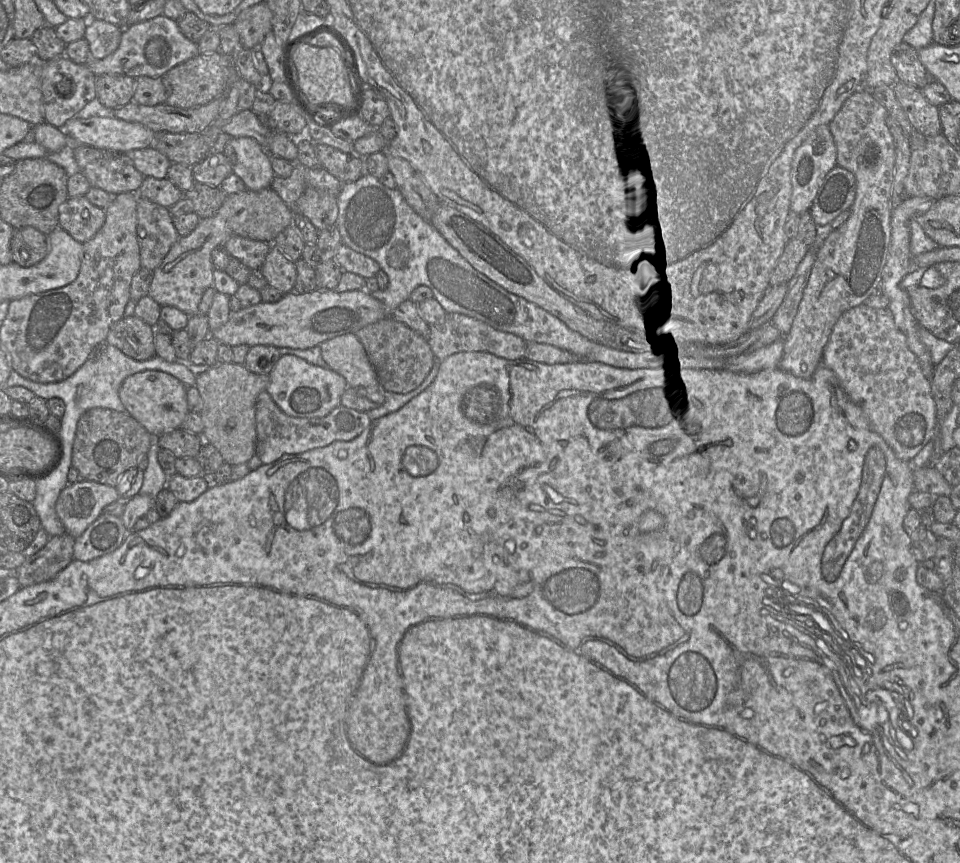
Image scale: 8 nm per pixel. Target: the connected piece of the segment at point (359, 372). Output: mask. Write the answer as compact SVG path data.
M354 333L326 340L320 347L330 369L343 376L348 387L380 388L377 373Z

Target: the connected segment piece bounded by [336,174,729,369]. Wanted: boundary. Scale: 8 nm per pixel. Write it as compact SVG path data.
M367 174L355 182L342 184L337 197L338 217L336 226L340 232L342 243L352 250L364 254L375 260L389 279L386 289L371 292L371 296L377 299L390 316L394 309L408 300L413 290L420 286L428 286L434 298L441 304L447 313L464 314L491 327L515 334L527 343L546 343L567 350L583 361L594 361L619 368L673 368L673 369L723 369L729 362L725 358L703 358L693 356L679 356L671 354L653 353L645 351L624 351L616 349L596 341L590 340L577 331L572 330L561 319L551 314L542 307L517 296L486 275L477 271L427 220L417 214L406 202L401 192L383 185L379 179Z

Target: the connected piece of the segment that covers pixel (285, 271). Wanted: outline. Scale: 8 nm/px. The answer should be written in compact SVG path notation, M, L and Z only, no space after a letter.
M273 243L261 267L261 271L268 285L283 294L293 291L297 277L295 263Z

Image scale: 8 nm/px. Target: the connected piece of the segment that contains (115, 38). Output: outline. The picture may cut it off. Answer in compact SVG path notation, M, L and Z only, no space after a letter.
M90 18L84 39L89 44L90 59L100 60L112 54L119 46L123 29L103 20Z

